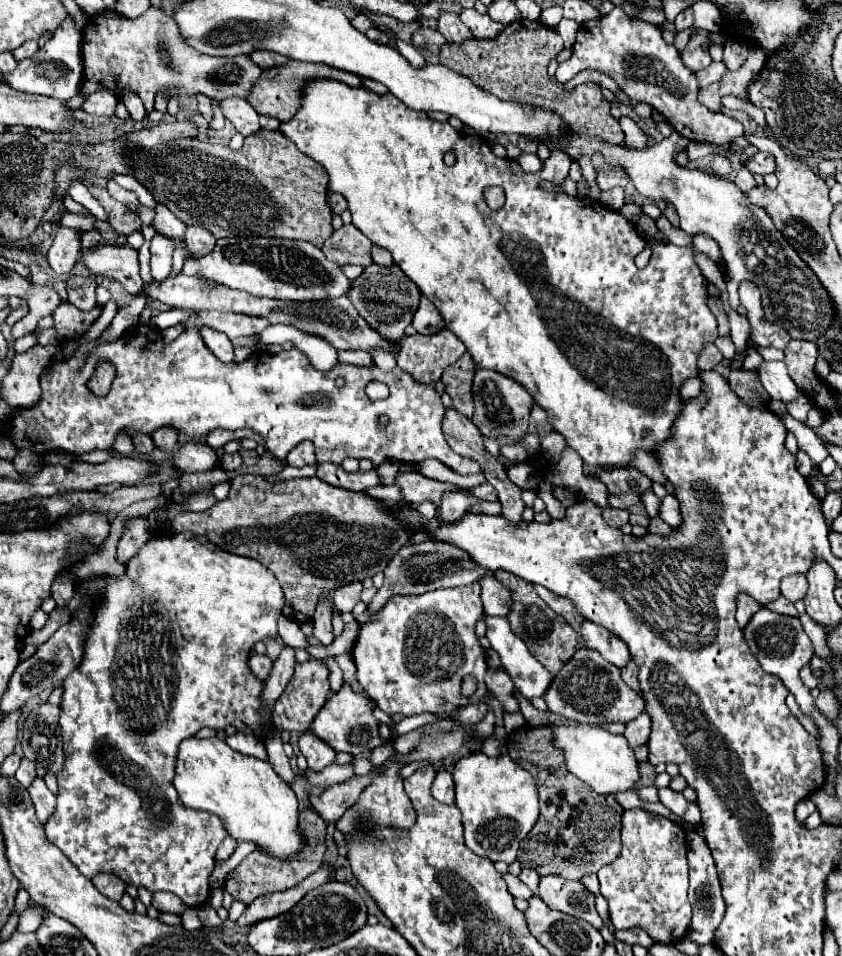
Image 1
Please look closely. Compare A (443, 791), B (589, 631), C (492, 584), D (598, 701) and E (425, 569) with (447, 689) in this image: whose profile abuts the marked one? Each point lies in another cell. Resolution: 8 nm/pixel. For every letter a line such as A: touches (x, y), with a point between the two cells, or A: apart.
A: apart
B: apart
C: touches (480, 598)
D: apart
E: touches (418, 594)

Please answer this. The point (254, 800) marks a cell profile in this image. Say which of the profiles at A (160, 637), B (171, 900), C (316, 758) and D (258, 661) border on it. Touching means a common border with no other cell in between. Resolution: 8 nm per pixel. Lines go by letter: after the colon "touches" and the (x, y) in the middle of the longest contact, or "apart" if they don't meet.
A: touches (181, 799)
B: apart
C: apart
D: apart

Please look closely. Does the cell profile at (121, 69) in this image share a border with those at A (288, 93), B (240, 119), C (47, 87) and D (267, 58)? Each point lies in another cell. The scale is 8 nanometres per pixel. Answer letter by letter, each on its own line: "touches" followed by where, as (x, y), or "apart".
A: touches (253, 83)
B: touches (232, 96)
C: touches (82, 62)
D: touches (253, 63)

